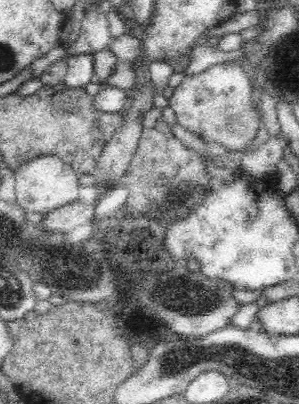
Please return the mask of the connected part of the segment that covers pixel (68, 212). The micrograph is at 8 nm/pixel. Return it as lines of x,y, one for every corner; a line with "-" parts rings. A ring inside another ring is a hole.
76,199
46,213
41,222
46,228
52,228
54,232
66,233
78,228
84,222
93,220
94,216
96,216
96,201
86,204

